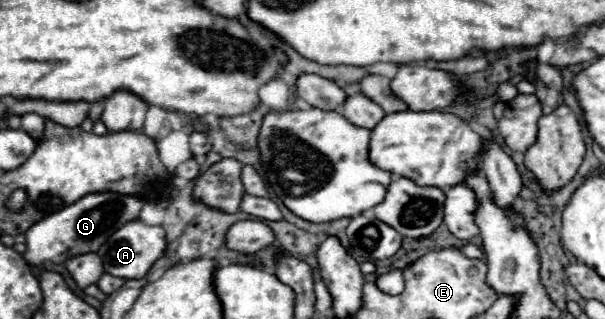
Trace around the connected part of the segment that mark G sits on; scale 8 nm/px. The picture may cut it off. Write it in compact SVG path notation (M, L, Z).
M118 193L86 195L80 201L72 203L70 207L36 221L24 235L26 237L26 251L22 257L28 265L42 265L44 261L64 263L64 261L78 257L78 255L98 253L102 243L116 229L120 229L128 221L138 219L140 209L142 209L142 201L136 201L136 197L124 197Z

